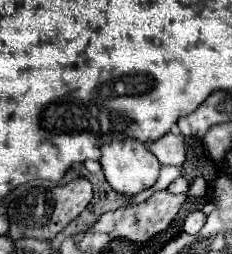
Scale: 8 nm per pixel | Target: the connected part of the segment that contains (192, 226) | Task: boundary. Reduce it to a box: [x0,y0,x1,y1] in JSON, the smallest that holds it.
[184,210,206,234]

